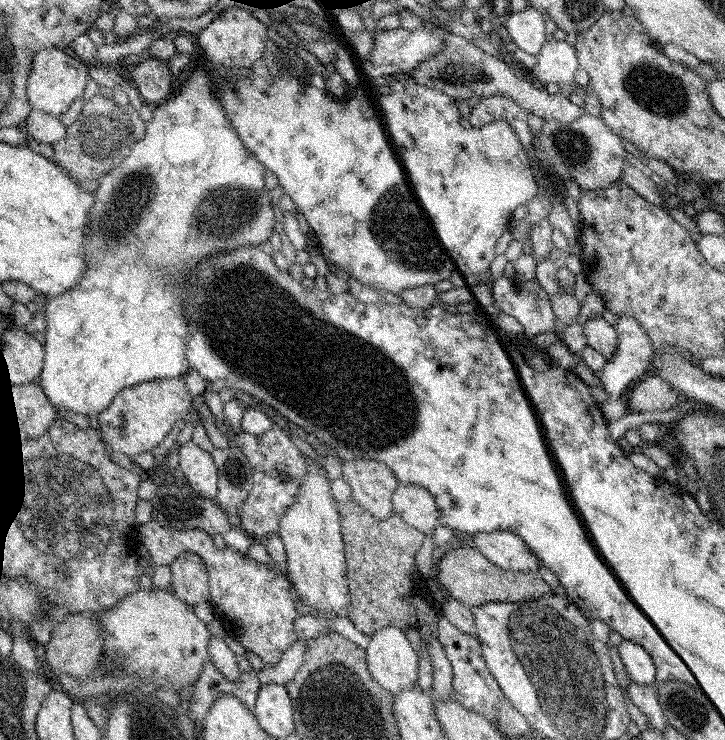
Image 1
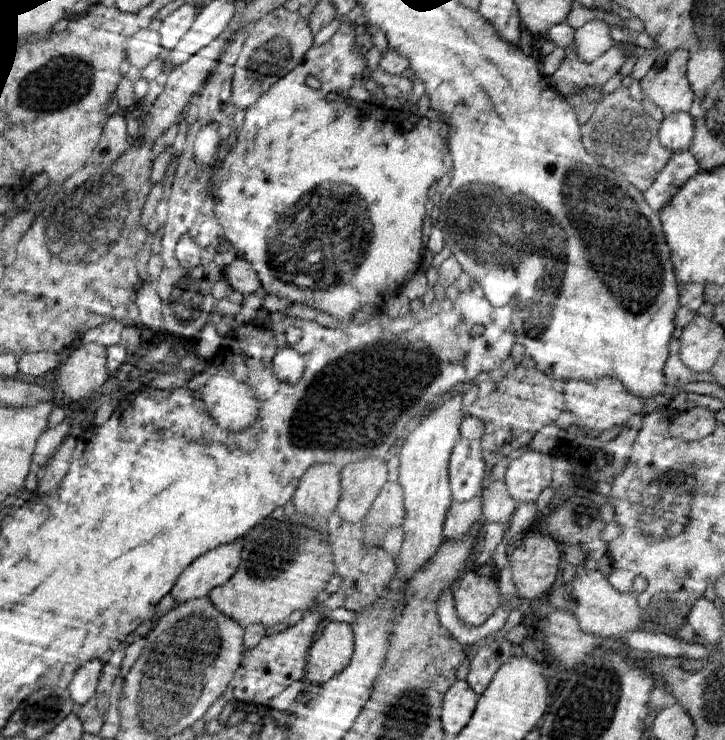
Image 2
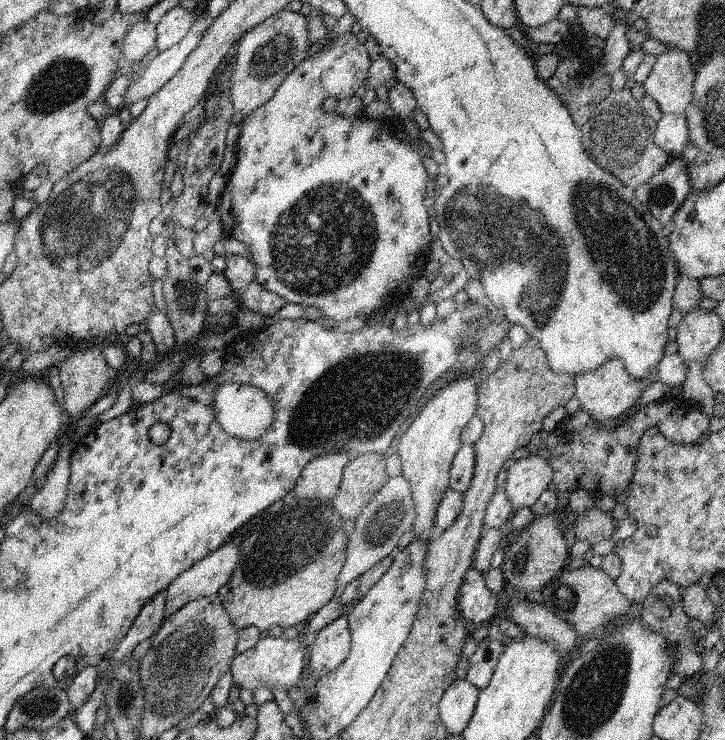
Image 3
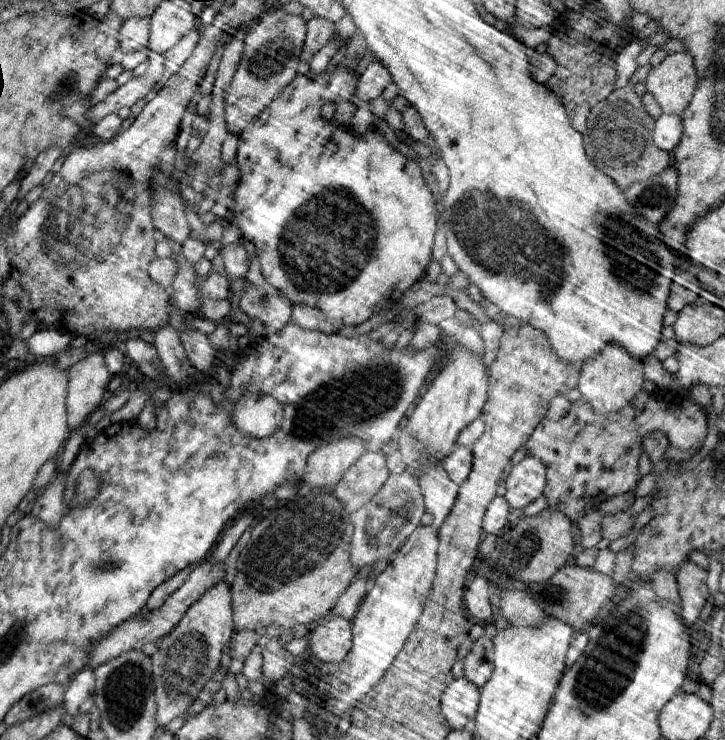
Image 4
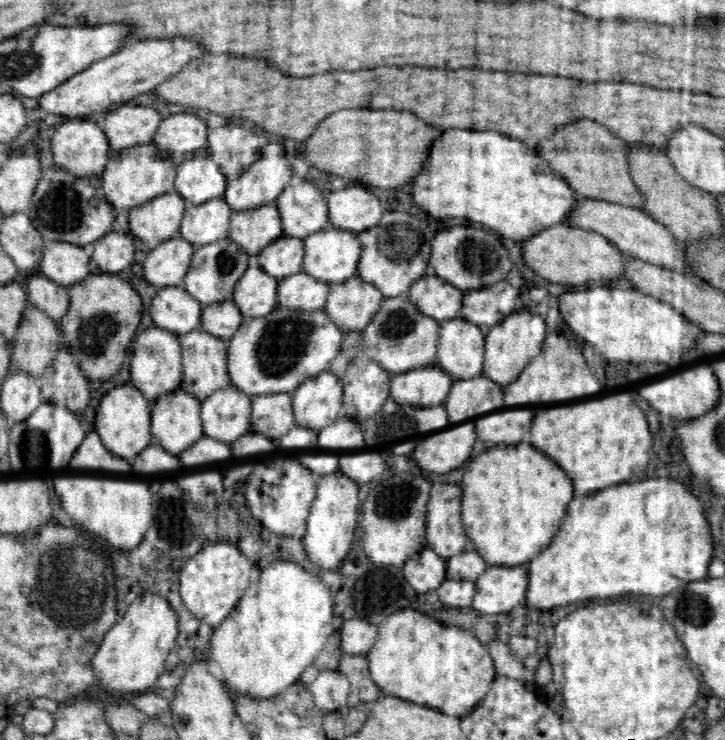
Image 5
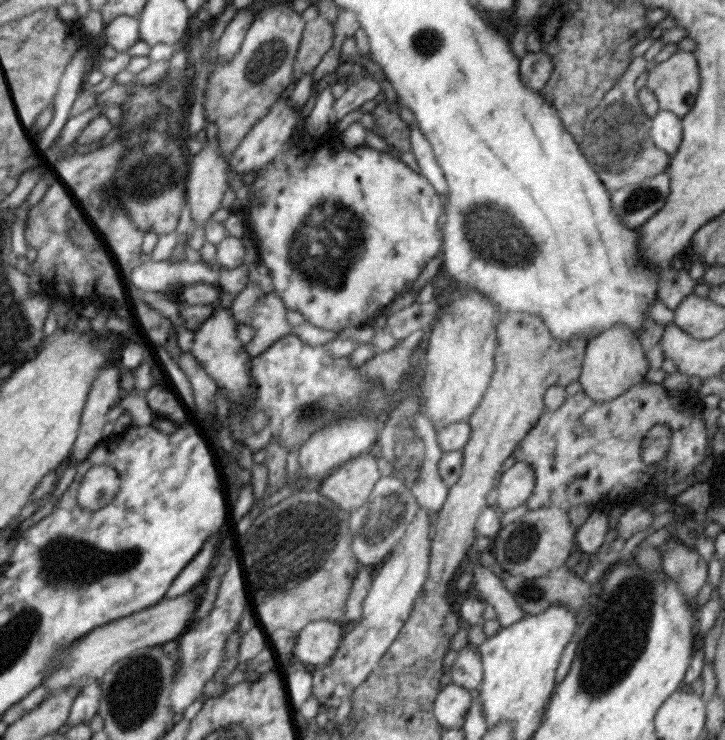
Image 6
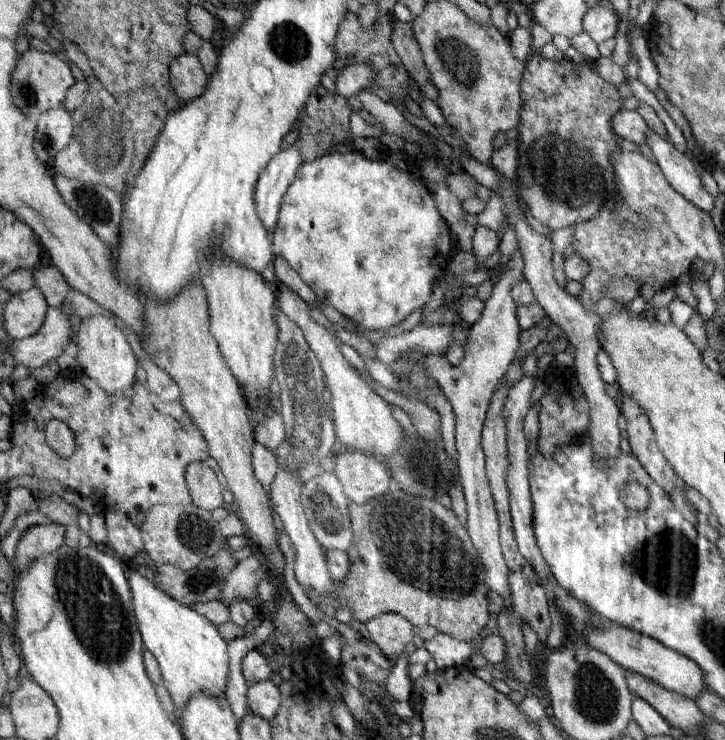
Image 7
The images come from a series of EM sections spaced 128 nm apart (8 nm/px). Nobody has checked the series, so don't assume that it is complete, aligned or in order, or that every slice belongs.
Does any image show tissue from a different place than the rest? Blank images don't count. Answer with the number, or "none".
5

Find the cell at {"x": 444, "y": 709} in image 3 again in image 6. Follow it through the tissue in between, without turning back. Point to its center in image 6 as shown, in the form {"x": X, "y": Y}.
{"x": 452, "y": 706}

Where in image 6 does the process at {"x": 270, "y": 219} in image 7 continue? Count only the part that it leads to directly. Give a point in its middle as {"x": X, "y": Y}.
{"x": 430, "y": 170}

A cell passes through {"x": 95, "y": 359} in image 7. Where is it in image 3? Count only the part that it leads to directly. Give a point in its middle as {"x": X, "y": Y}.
{"x": 606, "y": 395}

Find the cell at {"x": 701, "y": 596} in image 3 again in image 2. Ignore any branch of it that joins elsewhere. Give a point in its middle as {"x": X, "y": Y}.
{"x": 705, "y": 618}

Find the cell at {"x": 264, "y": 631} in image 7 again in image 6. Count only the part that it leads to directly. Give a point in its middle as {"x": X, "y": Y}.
{"x": 475, "y": 728}

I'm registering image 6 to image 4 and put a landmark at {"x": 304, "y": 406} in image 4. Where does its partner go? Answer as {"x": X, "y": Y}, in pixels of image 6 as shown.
{"x": 294, "y": 410}

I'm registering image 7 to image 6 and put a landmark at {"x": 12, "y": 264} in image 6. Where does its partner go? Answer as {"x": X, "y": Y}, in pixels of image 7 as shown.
{"x": 724, "y": 270}

